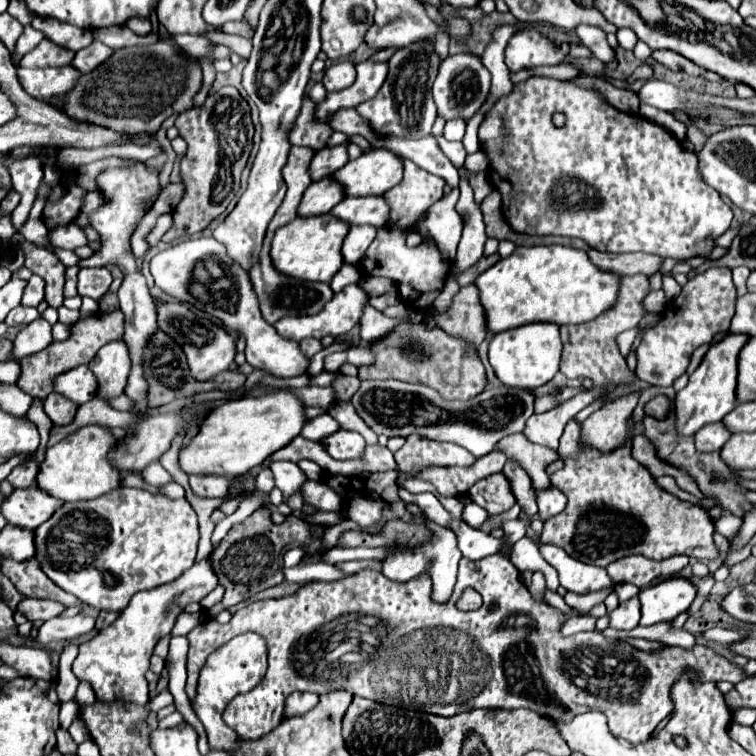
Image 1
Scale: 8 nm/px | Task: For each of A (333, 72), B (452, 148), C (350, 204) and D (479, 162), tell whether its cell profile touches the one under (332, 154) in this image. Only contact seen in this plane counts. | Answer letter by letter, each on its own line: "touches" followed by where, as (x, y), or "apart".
A: apart
B: apart
C: apart
D: apart

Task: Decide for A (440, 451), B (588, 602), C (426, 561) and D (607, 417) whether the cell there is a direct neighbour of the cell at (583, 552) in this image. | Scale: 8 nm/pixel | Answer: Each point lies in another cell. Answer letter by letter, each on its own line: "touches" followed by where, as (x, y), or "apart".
A: apart
B: apart
C: apart
D: touches (597, 448)

